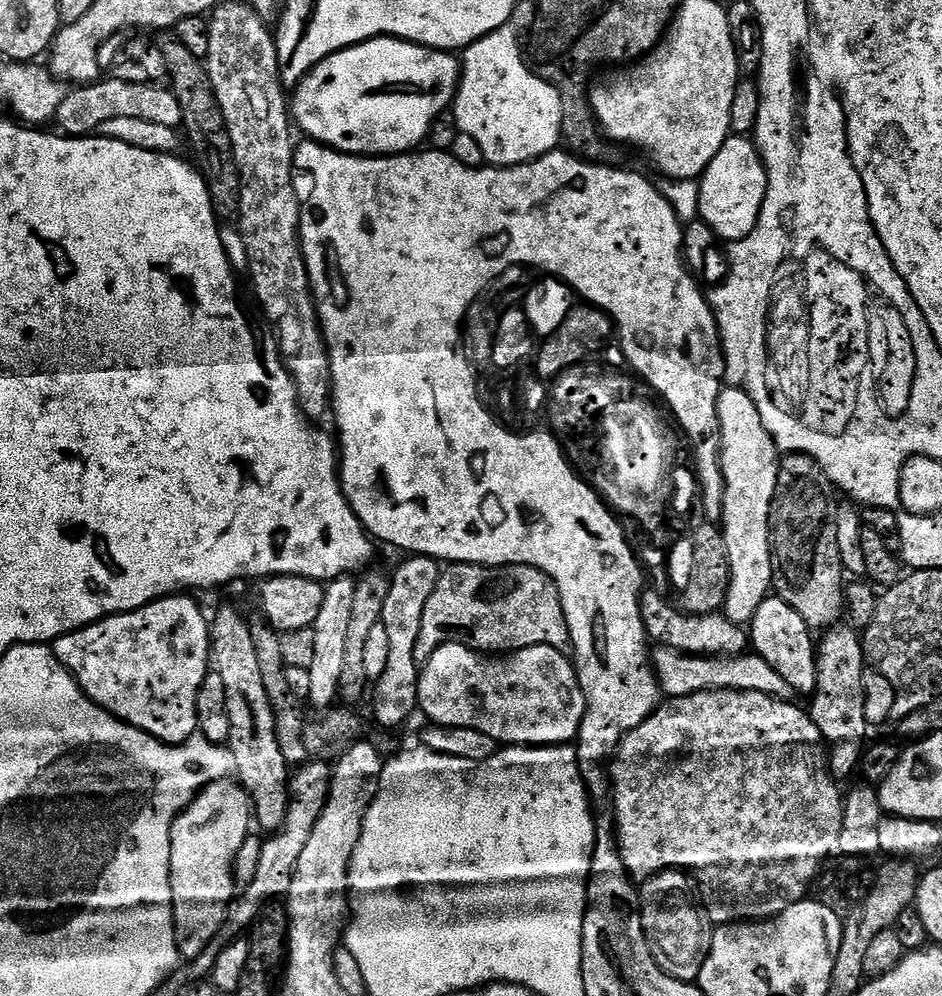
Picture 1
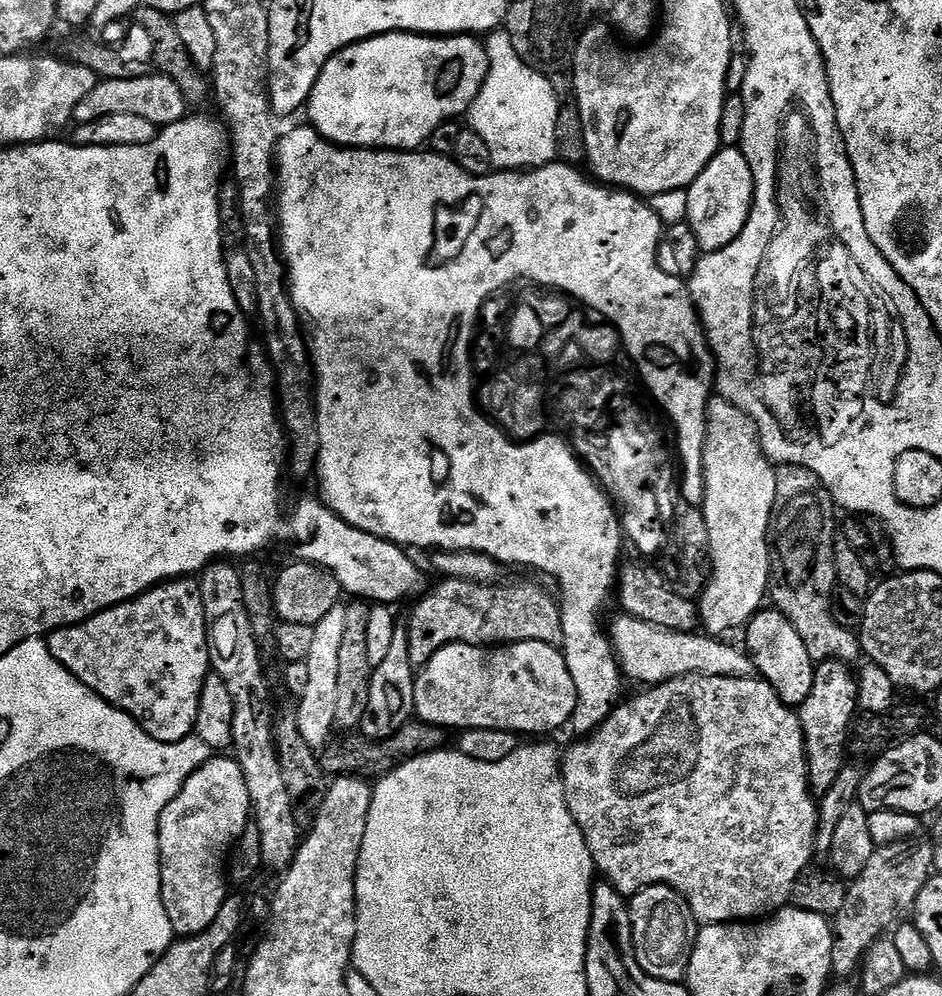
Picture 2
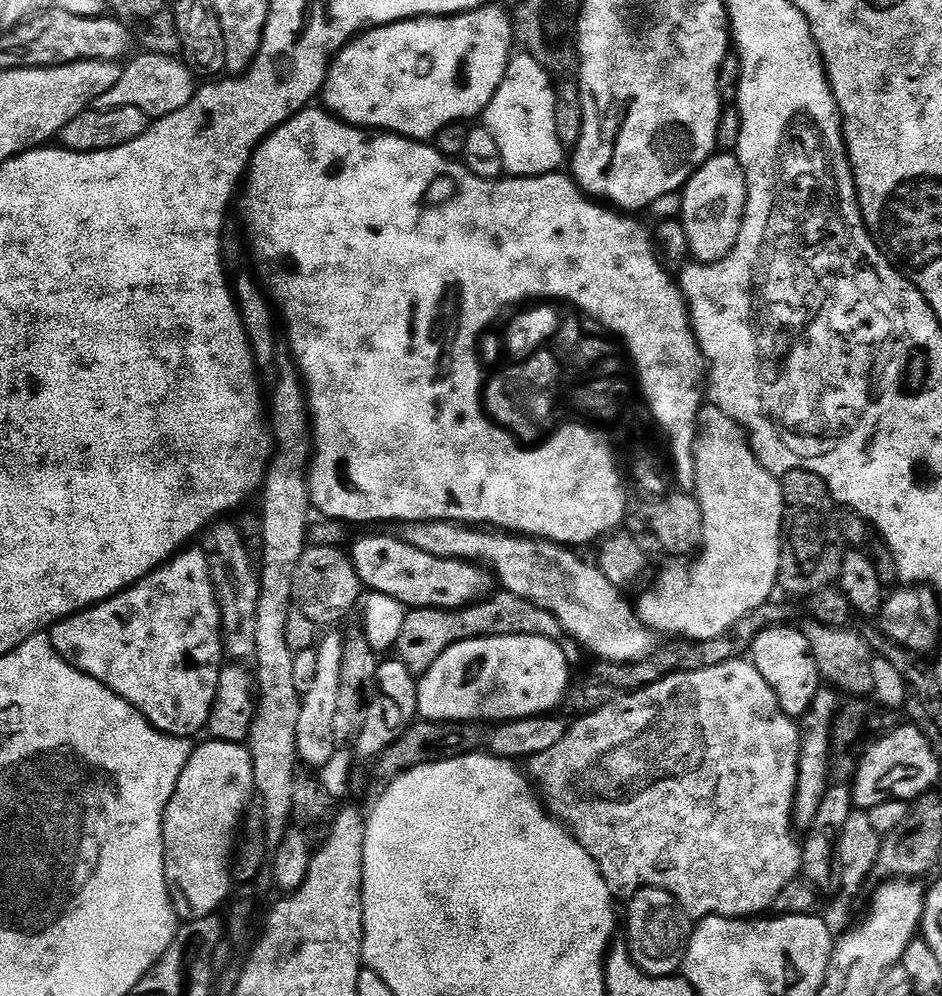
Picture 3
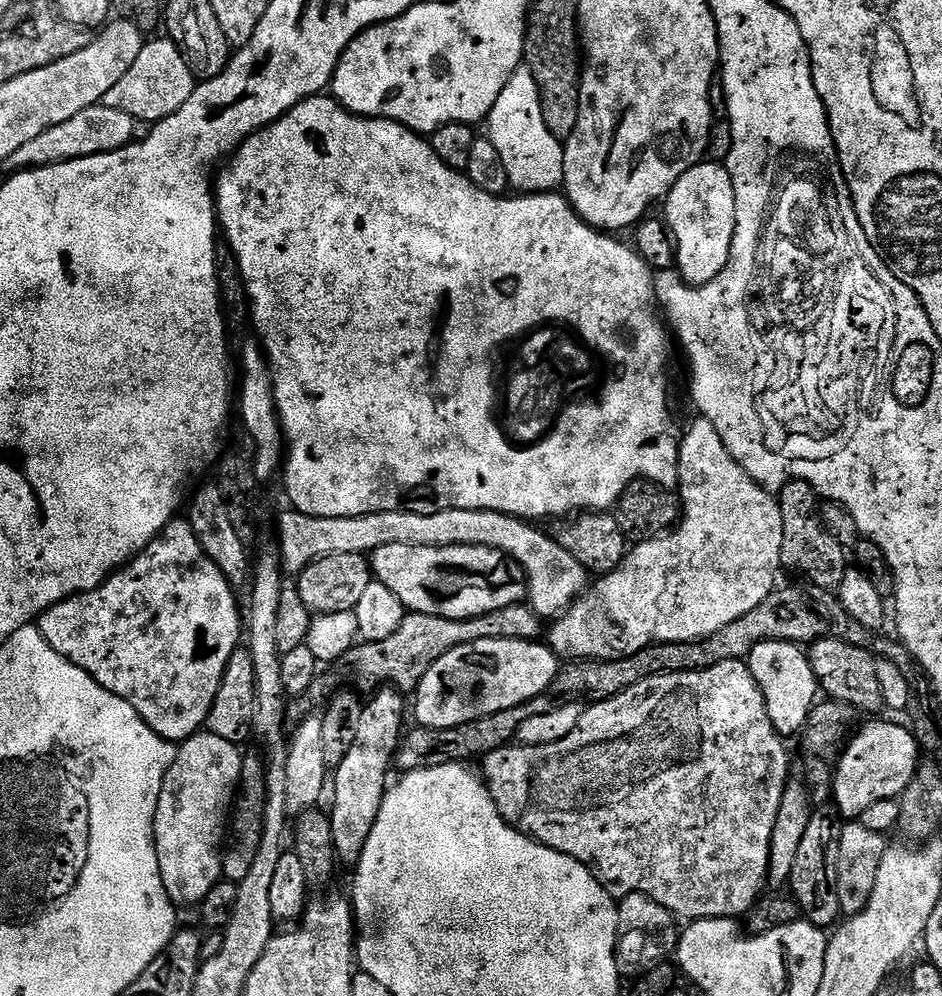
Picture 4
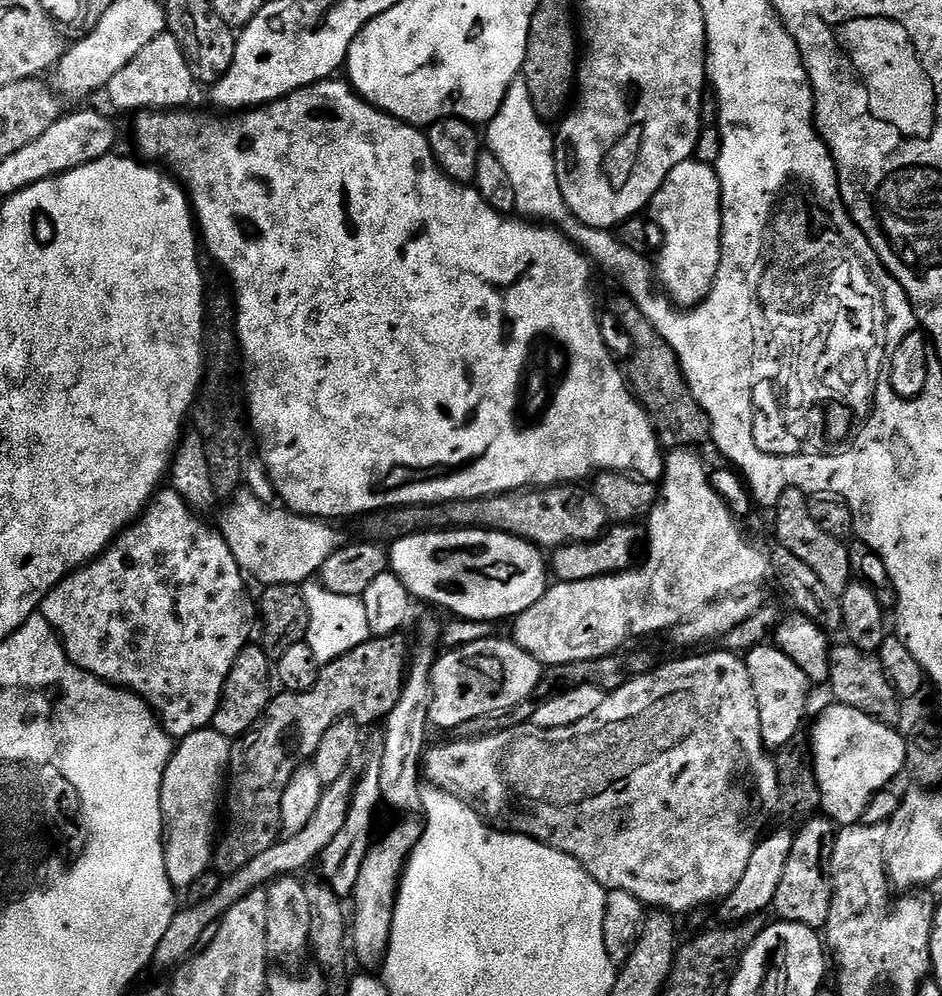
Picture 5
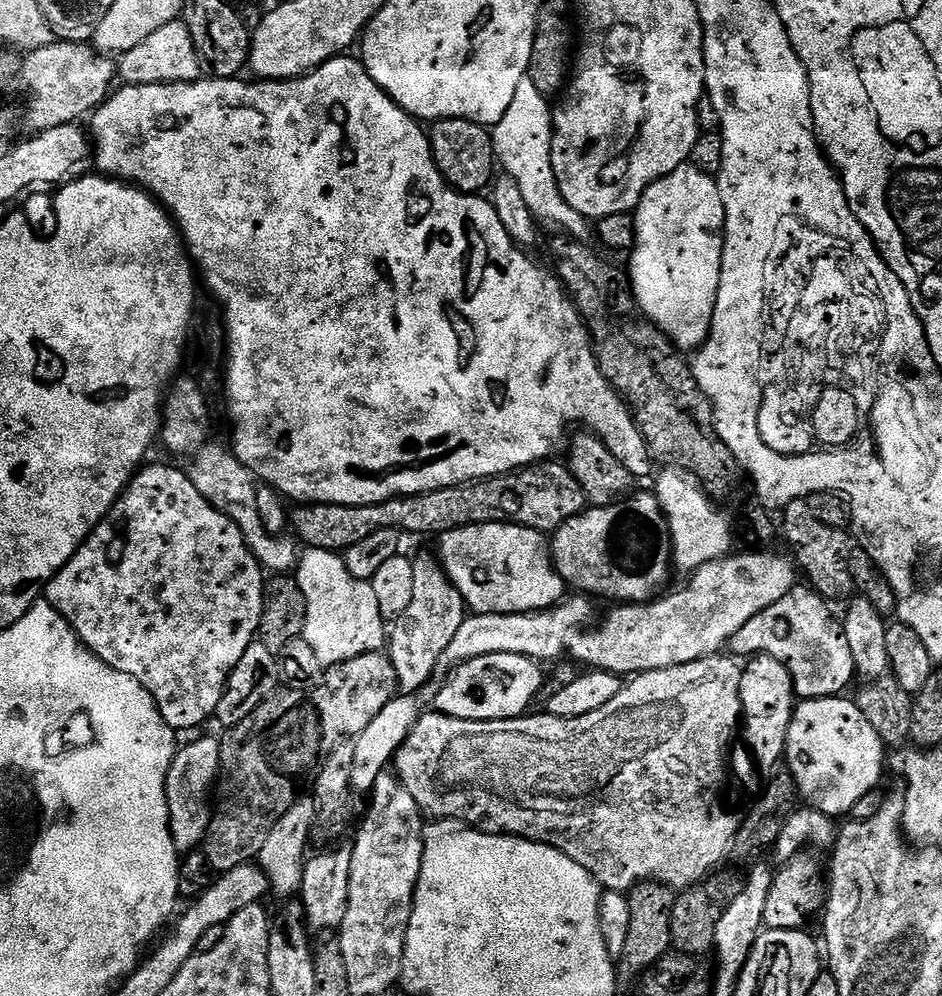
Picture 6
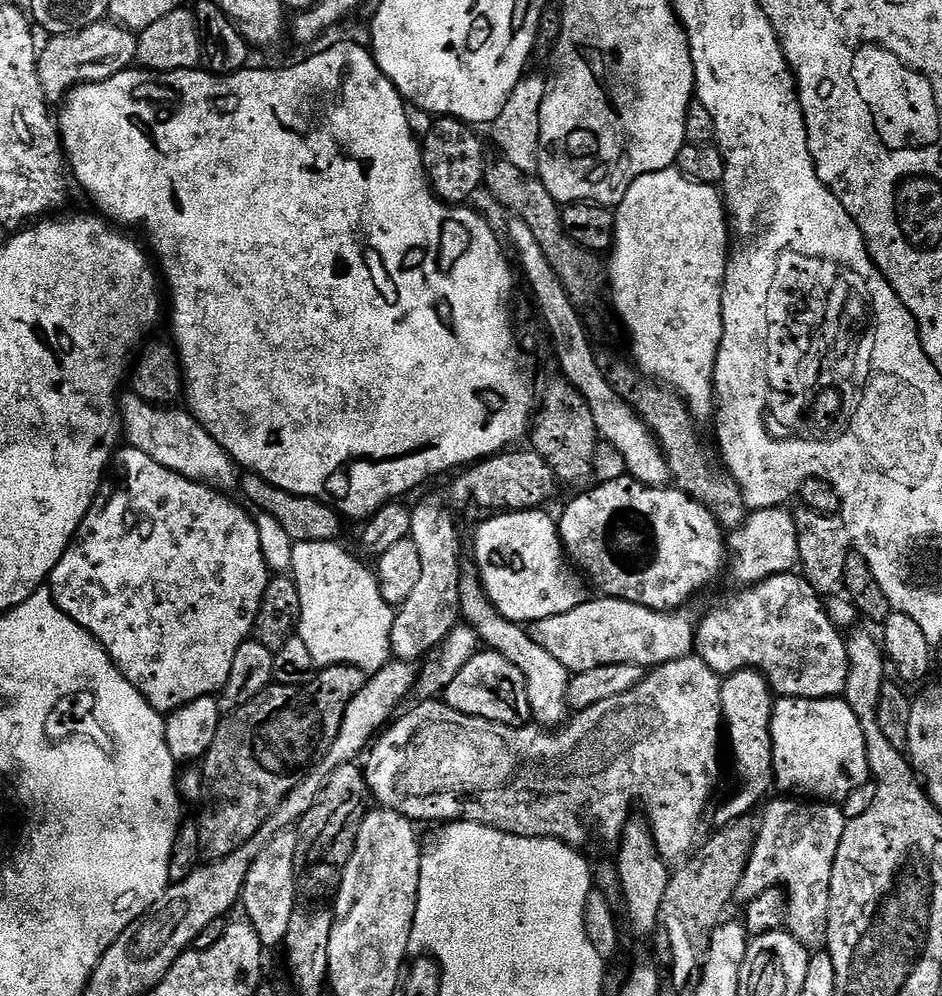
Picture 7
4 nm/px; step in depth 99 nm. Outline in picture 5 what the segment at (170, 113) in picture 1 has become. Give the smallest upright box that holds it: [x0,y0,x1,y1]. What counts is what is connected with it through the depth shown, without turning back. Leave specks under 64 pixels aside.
[106,34,194,114]

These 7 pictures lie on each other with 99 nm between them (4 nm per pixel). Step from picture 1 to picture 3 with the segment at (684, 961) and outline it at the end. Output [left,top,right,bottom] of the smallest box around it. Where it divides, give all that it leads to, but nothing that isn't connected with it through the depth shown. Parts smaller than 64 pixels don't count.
[622,888,689,978]

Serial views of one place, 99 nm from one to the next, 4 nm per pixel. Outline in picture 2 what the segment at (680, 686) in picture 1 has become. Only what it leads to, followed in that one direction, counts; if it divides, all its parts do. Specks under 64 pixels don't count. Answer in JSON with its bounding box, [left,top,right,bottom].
[610,614,752,686]

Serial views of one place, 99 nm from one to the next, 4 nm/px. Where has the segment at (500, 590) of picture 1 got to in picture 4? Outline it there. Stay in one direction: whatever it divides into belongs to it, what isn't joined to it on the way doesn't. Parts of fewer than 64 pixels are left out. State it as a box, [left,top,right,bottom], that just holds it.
[346,602,542,694]

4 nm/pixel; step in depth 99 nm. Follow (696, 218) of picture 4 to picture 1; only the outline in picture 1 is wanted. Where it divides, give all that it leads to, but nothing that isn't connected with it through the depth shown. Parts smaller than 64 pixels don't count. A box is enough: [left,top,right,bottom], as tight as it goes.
[698,135,768,241]

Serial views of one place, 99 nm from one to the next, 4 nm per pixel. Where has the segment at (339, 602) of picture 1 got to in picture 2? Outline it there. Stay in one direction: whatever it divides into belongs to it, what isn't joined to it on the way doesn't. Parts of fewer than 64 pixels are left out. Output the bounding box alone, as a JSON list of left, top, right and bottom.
[295,603,346,750]

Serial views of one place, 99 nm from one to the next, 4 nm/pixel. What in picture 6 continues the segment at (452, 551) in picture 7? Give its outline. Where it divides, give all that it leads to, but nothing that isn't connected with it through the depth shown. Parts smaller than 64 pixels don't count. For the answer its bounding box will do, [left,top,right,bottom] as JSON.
[386,555,466,693]

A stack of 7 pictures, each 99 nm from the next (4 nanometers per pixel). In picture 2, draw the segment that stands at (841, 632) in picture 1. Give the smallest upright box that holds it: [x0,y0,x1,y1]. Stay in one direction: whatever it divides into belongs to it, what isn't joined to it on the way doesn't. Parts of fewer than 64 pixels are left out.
[798,660,860,797]

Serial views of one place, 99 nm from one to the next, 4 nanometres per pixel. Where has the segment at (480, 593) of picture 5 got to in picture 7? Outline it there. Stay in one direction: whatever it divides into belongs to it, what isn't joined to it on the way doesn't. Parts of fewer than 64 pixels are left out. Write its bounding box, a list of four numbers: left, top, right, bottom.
[472,510,590,626]

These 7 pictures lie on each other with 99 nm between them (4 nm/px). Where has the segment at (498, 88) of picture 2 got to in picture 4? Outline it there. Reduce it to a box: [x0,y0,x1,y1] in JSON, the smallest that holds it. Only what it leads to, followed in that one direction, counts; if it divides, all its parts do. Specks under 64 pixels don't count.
[486,66,564,194]

